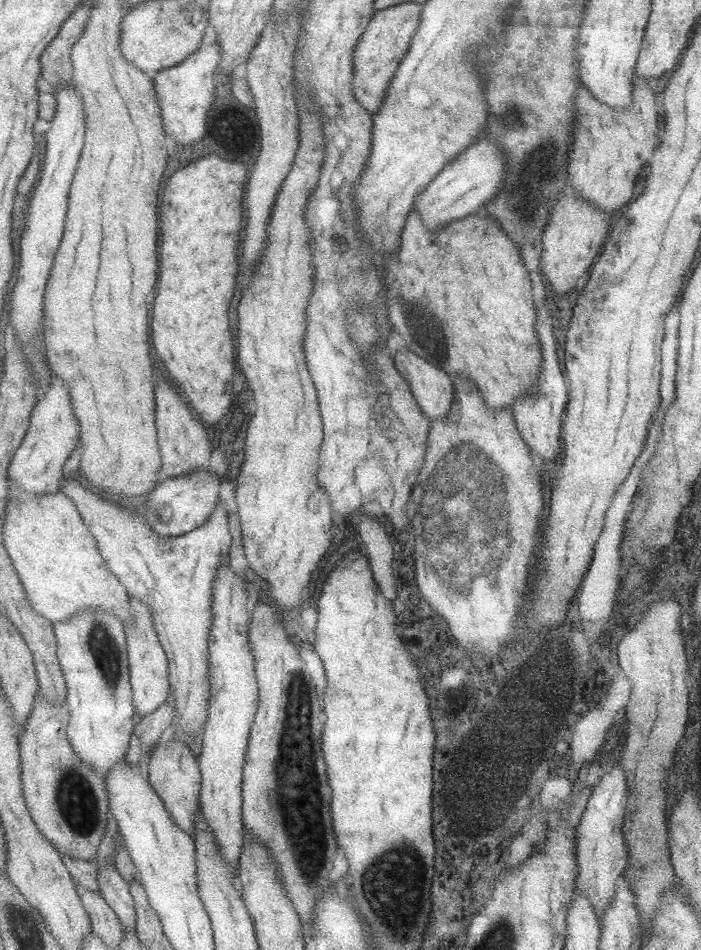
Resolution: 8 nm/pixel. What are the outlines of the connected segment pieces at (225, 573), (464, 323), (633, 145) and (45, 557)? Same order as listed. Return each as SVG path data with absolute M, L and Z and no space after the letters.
M223 563L216 576L212 592L213 628L209 639L209 677L211 677L211 696L209 696L209 722L205 724L202 751L198 756L202 772L201 805L210 827L217 837L222 857L230 862L234 871L240 870L240 856L244 850L244 766L247 762L248 746L253 722L256 720L260 703L260 685L257 682L256 657L253 656L250 641L249 590L247 578L239 575L231 564Z
M413 210L412 215L408 216L407 224L404 226L402 233L401 248L384 260L381 275L384 276L384 282L386 282L386 288L388 289L389 308L387 310L389 310L391 324L395 326L396 332L399 332L400 336L405 338L404 342L407 342L409 348L414 350L419 356L425 357L425 360L429 360L431 364L445 369L451 376L460 374L472 378L485 395L489 406L494 409L512 408L517 399L520 399L523 395L534 393L538 389L536 386L540 379L540 366L544 361L540 336L537 334L539 313L536 309L536 302L533 300L531 276L529 276L525 266L523 266L517 244L509 238L510 234L506 233L502 224L493 216L489 216L481 211L476 215L467 216L465 219L447 223L444 227L432 229L422 219L421 214Z
M635 70L631 81L632 103L628 104L629 108L618 109L600 102L588 91L585 83L581 83L576 92L576 114L578 115L575 128L572 130L572 151L567 178L572 190L575 190L579 196L583 196L587 204L595 206L597 210L603 210L606 215L617 215L621 208L629 204L637 172L641 170L643 164L650 164L659 146L656 139L657 115L661 112L658 96L654 94L645 79L638 78Z
M10 478L3 534L14 569L19 573L29 600L39 614L51 622L58 623L71 619L73 615L86 611L89 607L99 607L116 614L125 625L134 623L128 588L109 568L108 561L101 554L96 536L93 536L88 524L85 524L84 517L81 516L80 509L73 502L72 497L67 496L63 491L48 495L34 495L22 489Z

